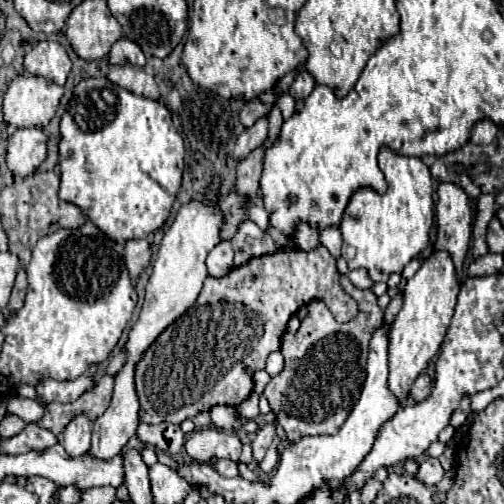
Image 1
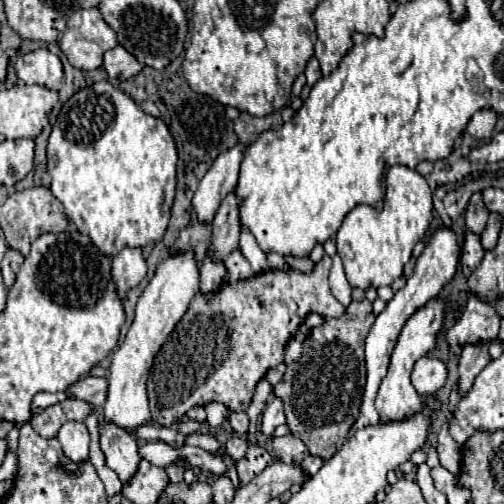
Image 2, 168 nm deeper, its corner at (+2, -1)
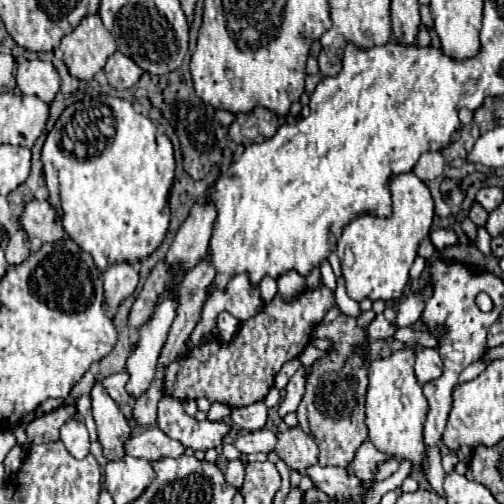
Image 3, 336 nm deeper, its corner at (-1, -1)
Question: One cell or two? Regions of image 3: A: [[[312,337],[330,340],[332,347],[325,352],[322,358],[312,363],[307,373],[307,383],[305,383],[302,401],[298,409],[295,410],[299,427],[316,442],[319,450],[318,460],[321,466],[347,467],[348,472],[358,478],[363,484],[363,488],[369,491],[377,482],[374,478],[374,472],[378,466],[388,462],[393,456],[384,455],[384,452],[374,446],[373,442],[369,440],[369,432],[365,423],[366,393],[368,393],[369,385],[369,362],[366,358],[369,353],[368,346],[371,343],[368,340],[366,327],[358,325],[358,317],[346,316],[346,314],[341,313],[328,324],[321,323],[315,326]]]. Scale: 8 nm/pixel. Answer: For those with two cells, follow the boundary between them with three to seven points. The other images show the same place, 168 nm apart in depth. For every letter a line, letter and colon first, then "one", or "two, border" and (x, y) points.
A: two, border (368, 439), (355, 450), (347, 466)

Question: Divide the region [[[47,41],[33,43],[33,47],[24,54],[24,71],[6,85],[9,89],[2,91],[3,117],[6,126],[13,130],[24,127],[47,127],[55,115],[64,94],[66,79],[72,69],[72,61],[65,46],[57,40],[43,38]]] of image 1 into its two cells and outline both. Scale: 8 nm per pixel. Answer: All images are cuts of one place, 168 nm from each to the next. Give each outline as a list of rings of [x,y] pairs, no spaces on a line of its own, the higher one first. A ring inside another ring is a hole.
[[[43,38],[47,41],[39,41],[36,44],[33,43],[33,47],[25,52],[24,54],[24,71],[31,73],[31,75],[40,75],[45,77],[45,79],[51,79],[55,83],[65,86],[66,79],[68,78],[69,73],[72,69],[72,61],[65,46],[61,43],[58,43],[57,40],[52,40],[49,38]]]
[[[23,71],[17,74],[17,77],[6,85],[9,89],[2,91],[3,96],[3,117],[6,126],[13,130],[24,127],[47,127],[49,121],[55,115],[59,102],[64,94],[64,87],[45,79],[40,75],[31,75],[31,73]]]

